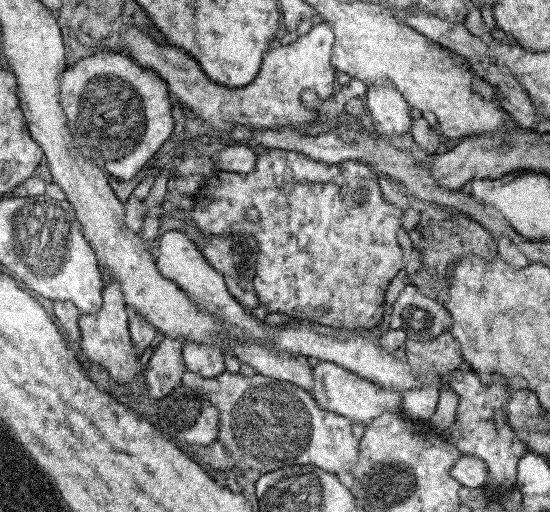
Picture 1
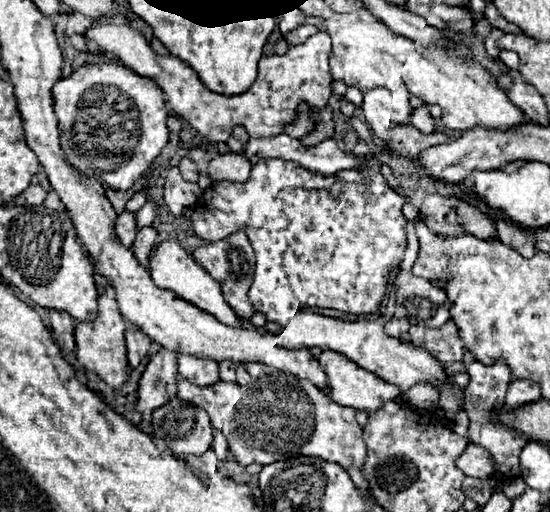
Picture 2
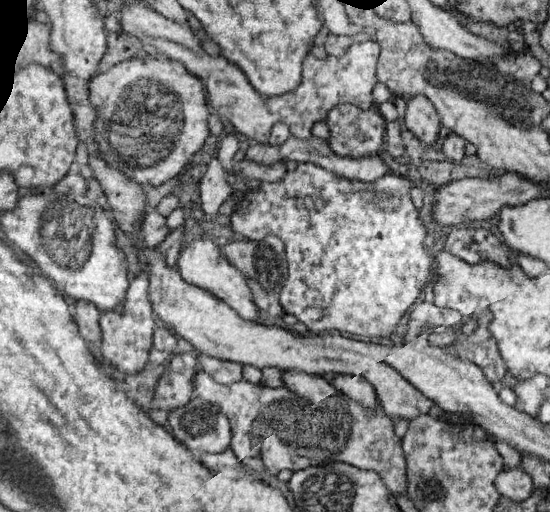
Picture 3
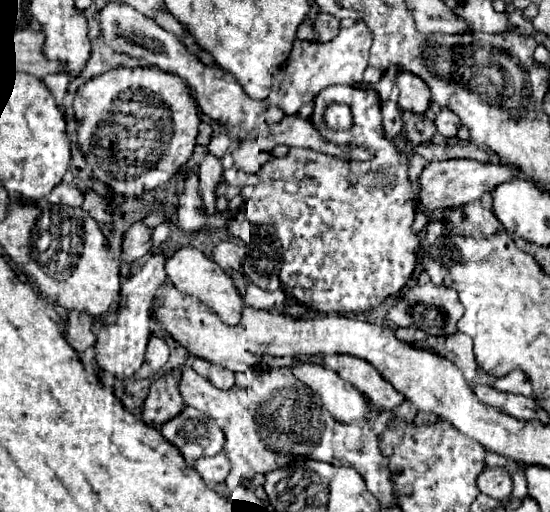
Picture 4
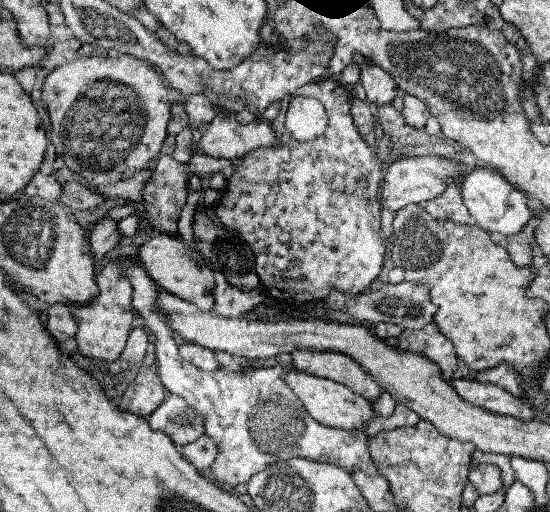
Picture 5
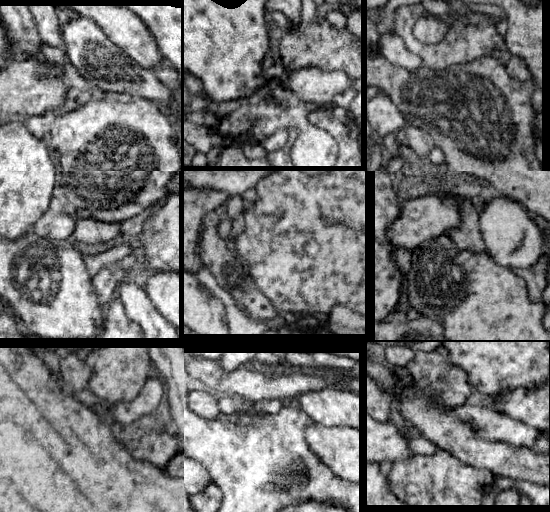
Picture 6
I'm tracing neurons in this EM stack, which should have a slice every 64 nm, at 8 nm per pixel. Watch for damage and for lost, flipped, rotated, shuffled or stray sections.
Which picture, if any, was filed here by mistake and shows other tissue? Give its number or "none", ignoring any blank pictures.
none

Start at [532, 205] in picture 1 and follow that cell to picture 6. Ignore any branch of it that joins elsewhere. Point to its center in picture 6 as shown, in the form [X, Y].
[513, 239]

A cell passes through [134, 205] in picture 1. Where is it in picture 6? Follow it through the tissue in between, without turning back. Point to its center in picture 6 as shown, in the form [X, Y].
[104, 284]

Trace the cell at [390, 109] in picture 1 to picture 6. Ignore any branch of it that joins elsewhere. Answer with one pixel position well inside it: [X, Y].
[384, 115]

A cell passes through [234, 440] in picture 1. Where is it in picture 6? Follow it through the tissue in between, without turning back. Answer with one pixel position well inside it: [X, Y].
[262, 463]

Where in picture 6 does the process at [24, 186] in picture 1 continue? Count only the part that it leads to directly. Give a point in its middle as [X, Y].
[55, 225]

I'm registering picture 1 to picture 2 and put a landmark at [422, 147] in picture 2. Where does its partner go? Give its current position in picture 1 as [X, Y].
[418, 156]

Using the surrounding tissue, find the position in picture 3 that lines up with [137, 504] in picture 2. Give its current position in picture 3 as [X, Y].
[153, 499]

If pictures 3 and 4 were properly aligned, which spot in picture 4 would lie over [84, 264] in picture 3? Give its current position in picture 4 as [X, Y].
[77, 274]

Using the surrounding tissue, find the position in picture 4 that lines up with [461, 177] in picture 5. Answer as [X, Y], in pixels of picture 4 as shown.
[489, 184]

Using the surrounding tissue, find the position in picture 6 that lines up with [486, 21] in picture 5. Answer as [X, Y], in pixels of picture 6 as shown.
[490, 55]

